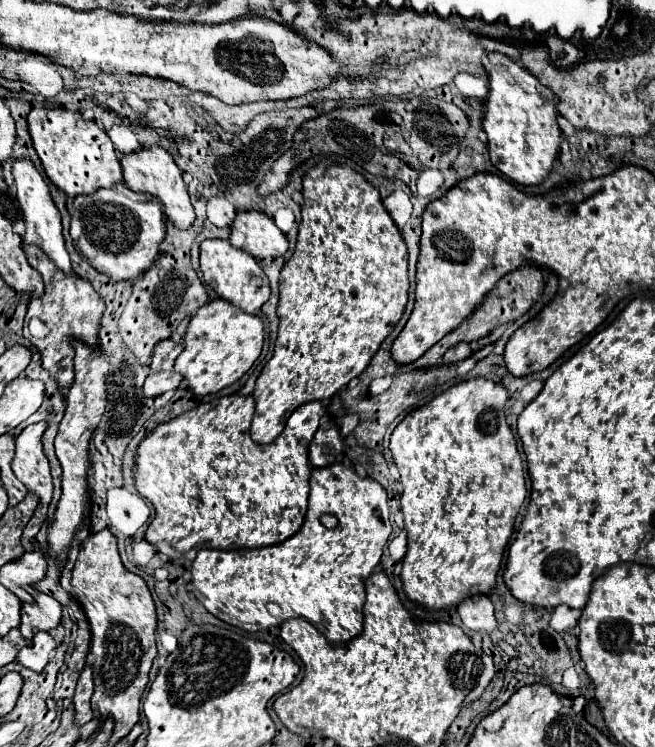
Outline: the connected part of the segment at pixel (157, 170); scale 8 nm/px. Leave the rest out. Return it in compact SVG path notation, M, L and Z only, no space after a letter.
M148 147L148 149L142 149L138 153L122 155L120 163L122 163L126 187L130 187L136 193L150 193L150 195L158 197L162 207L164 207L166 217L178 229L190 229L192 227L192 223L196 219L196 213L194 213L192 203L190 203L186 185L182 181L182 171L178 169L178 165L174 163L174 159L172 159L172 155L168 151L164 151L160 147Z

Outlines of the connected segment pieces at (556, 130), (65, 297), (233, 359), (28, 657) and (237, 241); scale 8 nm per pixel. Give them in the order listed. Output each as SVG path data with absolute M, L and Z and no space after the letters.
M488 53L486 71L490 79L490 93L486 99L484 131L488 135L490 161L512 181L524 187L536 187L544 183L560 155L562 129L558 125L556 99L546 93L538 77L528 69L508 59L504 53Z
M22 245L28 257L28 263L42 275L44 279L44 295L32 297L28 305L28 315L24 323L24 337L38 347L42 355L42 367L50 373L50 377L58 383L58 387L66 393L68 385L74 381L74 349L72 341L84 341L90 349L98 353L98 331L100 331L100 317L104 315L104 303L100 295L92 289L92 285L78 275L64 275L52 261L34 245Z
M212 299L190 319L184 335L184 351L176 359L176 371L184 375L196 395L216 393L238 381L260 357L264 325L260 317L248 315L224 299Z
M40 631L40 633L34 635L32 645L30 645L30 647L24 647L24 649L18 653L16 661L22 663L26 669L32 669L32 671L38 671L38 673L40 673L40 671L44 671L44 667L48 665L54 647L56 647L56 643L54 643L54 639L50 637L50 633L48 633L48 631Z
M240 211L232 223L228 241L258 261L266 257L274 259L288 251L286 235L266 213L260 211Z

